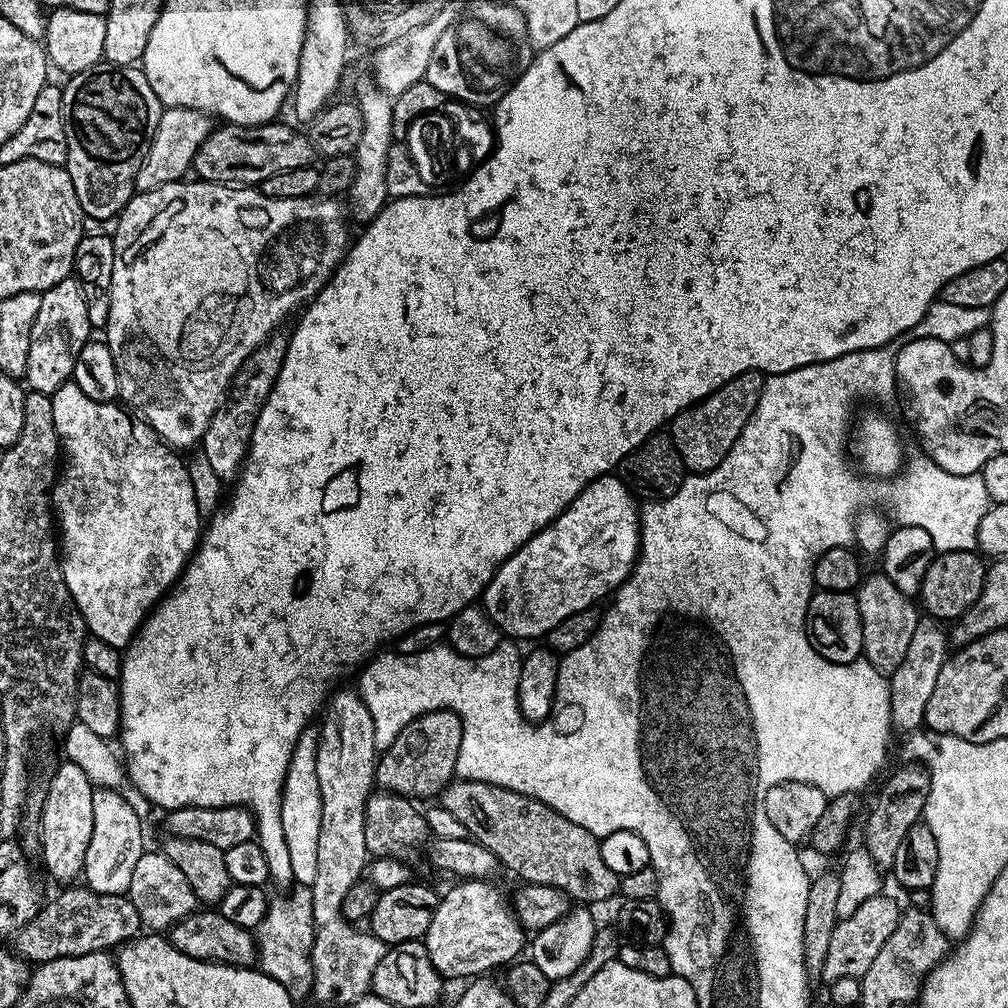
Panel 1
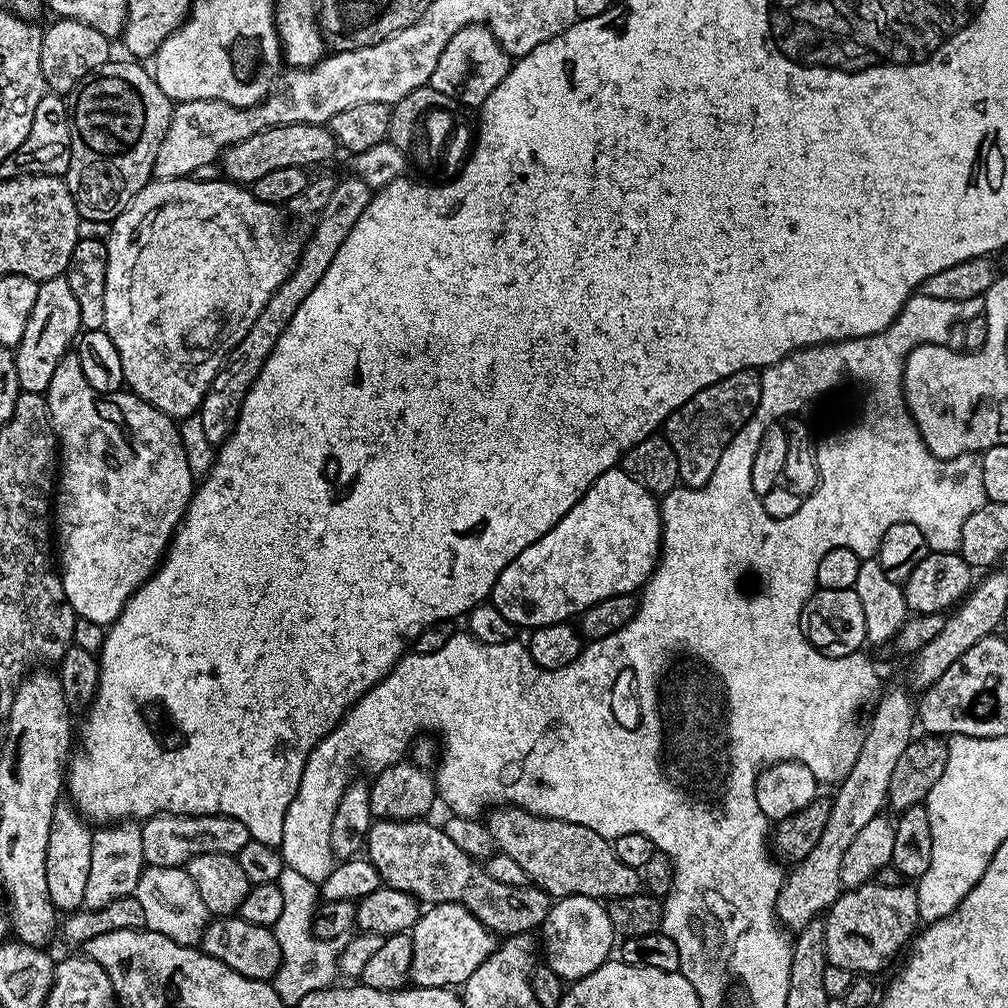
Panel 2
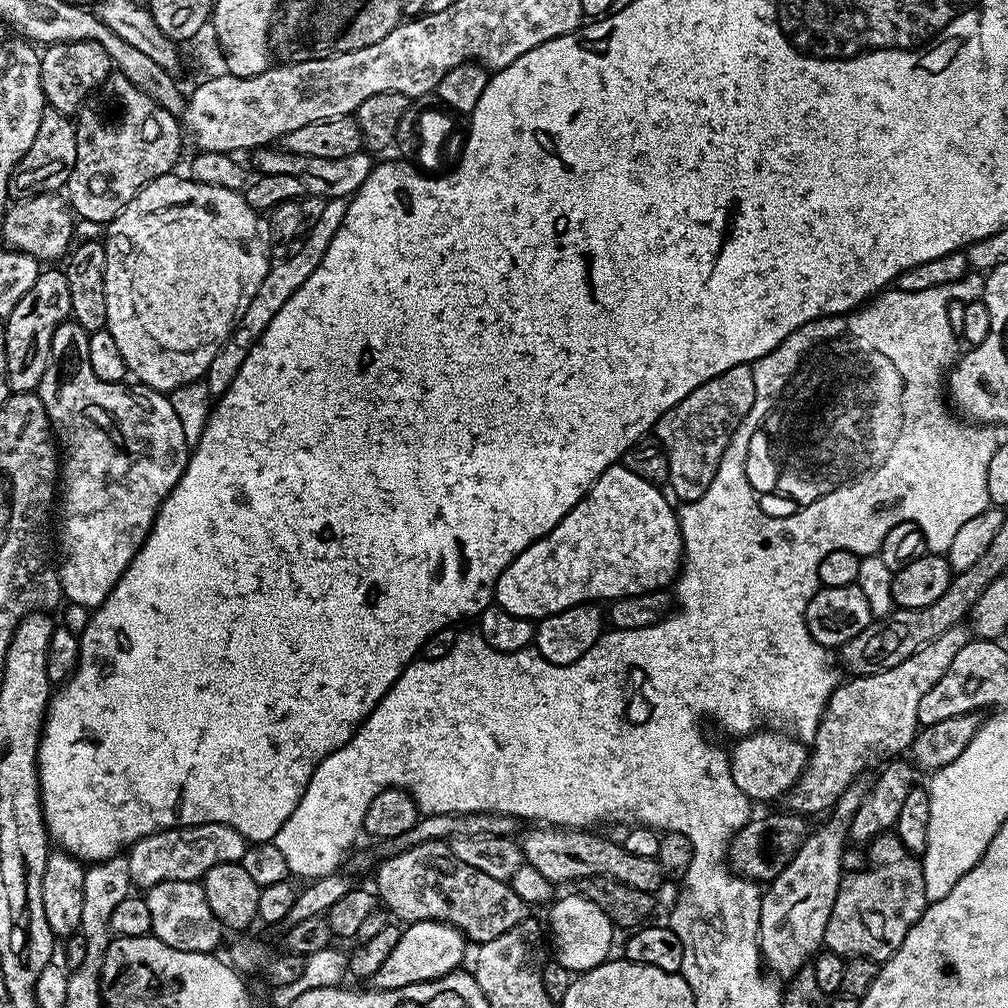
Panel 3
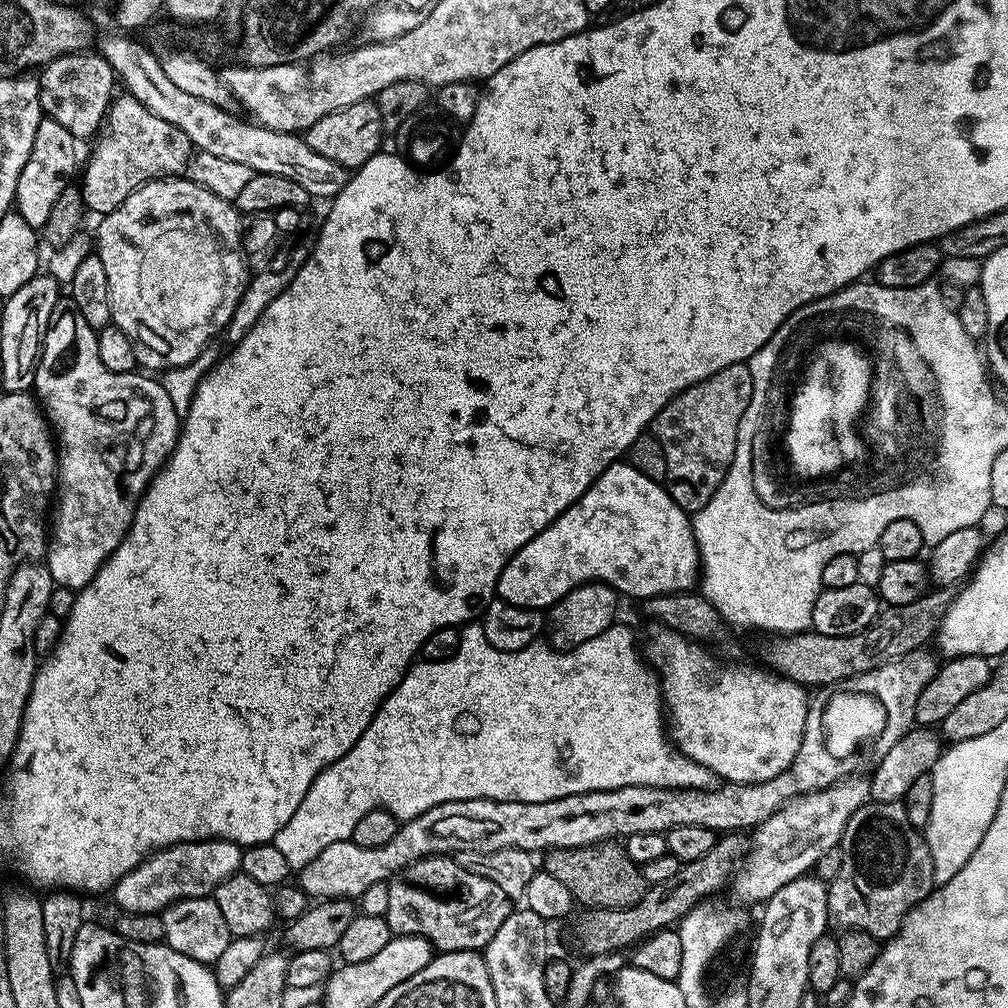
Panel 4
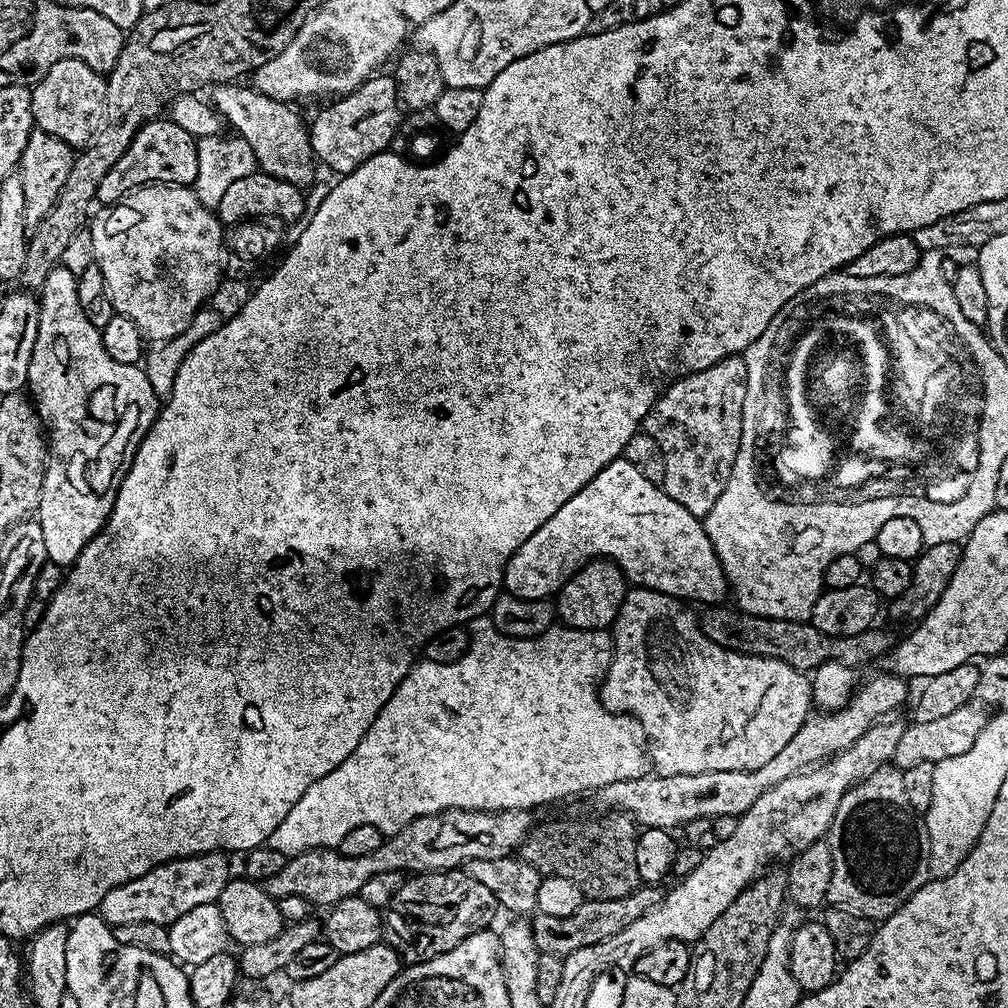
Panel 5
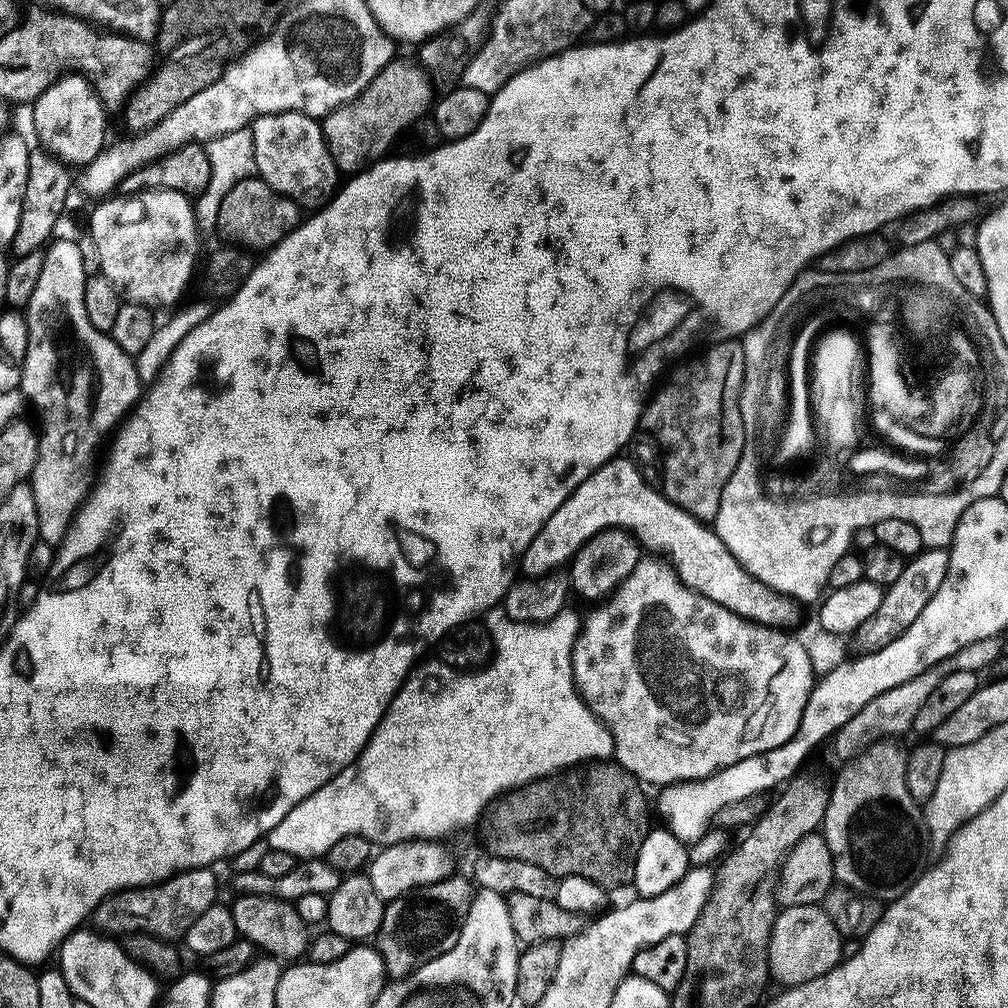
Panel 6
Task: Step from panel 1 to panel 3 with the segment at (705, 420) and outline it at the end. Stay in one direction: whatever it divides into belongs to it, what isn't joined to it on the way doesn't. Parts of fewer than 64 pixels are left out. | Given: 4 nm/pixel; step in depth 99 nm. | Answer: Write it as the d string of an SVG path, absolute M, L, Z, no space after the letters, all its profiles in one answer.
M739 364L710 378L710 382L702 382L698 390L686 394L682 402L658 418L654 436L666 450L670 462L668 484L677 501L697 500L710 490L710 482L714 482L714 474L718 474L726 446L734 430L744 421L746 414L750 414L750 406L754 406L752 365Z

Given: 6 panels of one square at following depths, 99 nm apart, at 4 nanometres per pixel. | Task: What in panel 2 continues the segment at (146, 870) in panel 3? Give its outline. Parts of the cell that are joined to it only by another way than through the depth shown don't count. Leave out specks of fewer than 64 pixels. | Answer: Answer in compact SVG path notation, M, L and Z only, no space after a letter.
M152 816L140 824L145 865L179 868L198 854L235 856L250 839L248 828L229 816Z

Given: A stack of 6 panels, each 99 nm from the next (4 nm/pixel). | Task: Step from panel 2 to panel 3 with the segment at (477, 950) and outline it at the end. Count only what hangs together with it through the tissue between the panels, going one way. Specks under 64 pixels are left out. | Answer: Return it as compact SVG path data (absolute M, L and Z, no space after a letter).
M437 920L408 924L401 931L398 946L394 946L390 958L386 958L386 962L382 962L382 966L378 966L376 973L371 976L371 987L376 990L398 990L402 986L430 982L455 972L463 965L460 963L464 960L464 944L466 938L452 924Z

